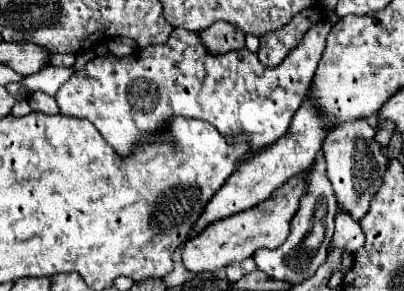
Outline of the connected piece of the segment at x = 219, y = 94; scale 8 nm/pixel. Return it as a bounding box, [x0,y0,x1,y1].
[55,19,331,153]

